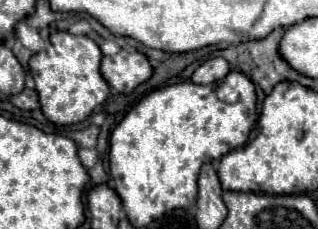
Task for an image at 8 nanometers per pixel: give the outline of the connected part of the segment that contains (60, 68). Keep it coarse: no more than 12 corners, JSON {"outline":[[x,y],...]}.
{"outline":[[60,31],[28,61],[42,113],[90,117],[110,93],[100,47]]}

